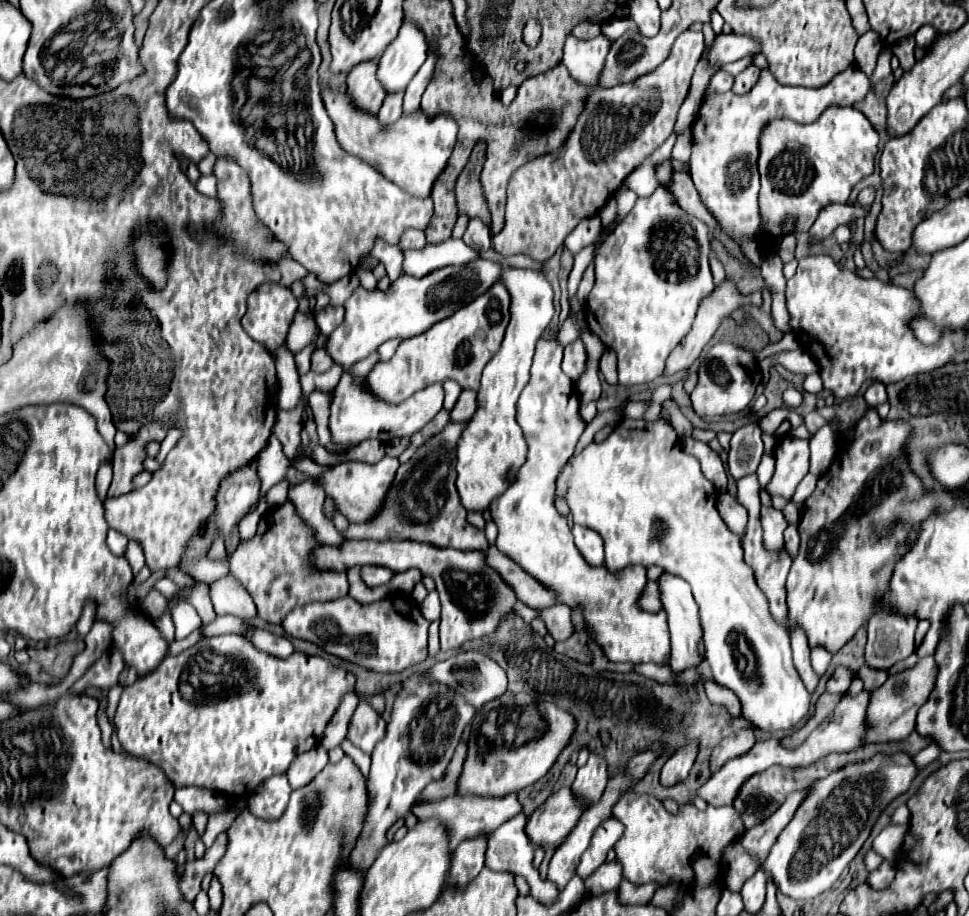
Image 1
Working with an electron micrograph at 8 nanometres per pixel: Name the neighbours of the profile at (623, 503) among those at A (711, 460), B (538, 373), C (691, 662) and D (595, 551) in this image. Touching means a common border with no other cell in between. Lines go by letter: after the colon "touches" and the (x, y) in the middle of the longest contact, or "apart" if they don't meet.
A: touches (705, 476)
B: touches (624, 568)
C: touches (693, 600)
D: touches (599, 536)

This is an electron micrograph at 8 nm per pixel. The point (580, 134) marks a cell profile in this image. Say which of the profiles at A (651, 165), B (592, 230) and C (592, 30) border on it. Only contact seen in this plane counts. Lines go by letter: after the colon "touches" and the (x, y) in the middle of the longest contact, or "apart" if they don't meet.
A: touches (645, 158)
B: touches (576, 226)
C: touches (584, 39)

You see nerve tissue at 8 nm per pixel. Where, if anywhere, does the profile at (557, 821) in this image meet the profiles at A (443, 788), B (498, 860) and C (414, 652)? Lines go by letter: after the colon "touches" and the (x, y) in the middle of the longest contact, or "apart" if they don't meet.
A: apart
B: touches (527, 834)
C: apart

